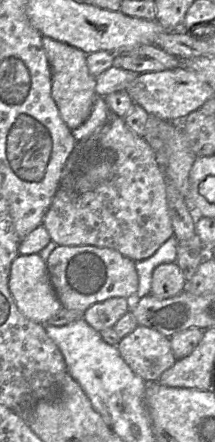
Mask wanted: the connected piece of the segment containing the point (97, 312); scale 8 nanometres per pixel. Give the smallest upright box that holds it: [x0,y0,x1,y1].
[82,297,132,332]

